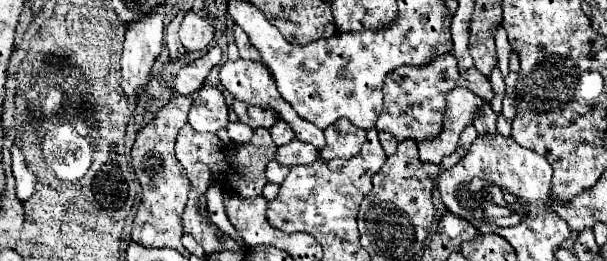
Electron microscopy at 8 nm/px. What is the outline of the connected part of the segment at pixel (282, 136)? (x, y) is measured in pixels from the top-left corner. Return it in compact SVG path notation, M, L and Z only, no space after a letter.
M284 121L276 123L276 125L270 129L270 133L272 133L272 139L274 139L274 143L276 143L278 147L280 147L280 145L286 145L286 143L290 143L290 141L294 139L292 127L288 127L288 123L284 123Z

